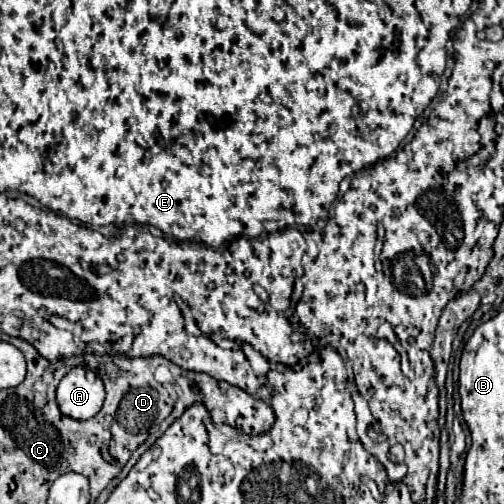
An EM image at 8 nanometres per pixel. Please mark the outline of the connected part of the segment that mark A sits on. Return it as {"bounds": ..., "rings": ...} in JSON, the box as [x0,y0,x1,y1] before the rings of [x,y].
{"bounds":[56,367,104,419],"rings":[[[74,367],[64,375],[56,389],[58,407],[66,417],[90,419],[104,403],[104,385],[98,375],[90,377],[88,367]]]}

